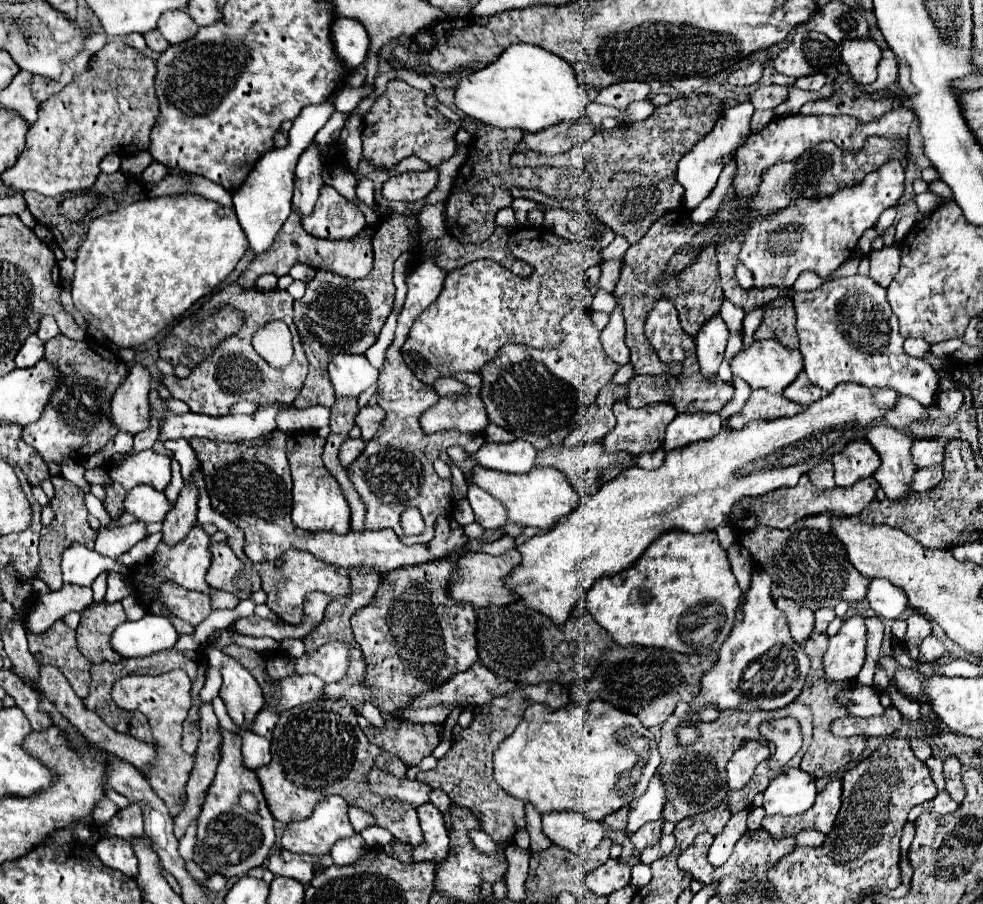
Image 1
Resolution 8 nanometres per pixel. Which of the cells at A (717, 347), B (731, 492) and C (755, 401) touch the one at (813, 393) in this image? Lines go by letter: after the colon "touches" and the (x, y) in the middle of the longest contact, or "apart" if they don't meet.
A: apart
B: touches (814, 401)
C: touches (793, 401)

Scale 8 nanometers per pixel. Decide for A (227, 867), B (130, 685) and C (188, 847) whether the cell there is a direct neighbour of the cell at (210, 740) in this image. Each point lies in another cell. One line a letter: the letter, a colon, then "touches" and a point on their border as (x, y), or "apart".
A: touches (214, 775)
B: touches (185, 787)
C: touches (186, 830)

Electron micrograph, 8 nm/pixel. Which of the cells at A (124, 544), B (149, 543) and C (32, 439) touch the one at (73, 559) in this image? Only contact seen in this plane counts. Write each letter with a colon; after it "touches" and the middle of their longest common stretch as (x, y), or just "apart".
A: touches (103, 554)
B: touches (123, 565)
C: apart

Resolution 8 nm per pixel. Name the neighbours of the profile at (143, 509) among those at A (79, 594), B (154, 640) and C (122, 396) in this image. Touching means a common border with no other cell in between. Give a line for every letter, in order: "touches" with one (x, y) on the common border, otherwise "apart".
A: apart
B: apart
C: apart

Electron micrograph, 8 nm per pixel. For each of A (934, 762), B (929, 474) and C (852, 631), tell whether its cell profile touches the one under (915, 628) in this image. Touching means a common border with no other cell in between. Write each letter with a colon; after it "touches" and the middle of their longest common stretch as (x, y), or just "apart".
A: apart
B: apart
C: apart

